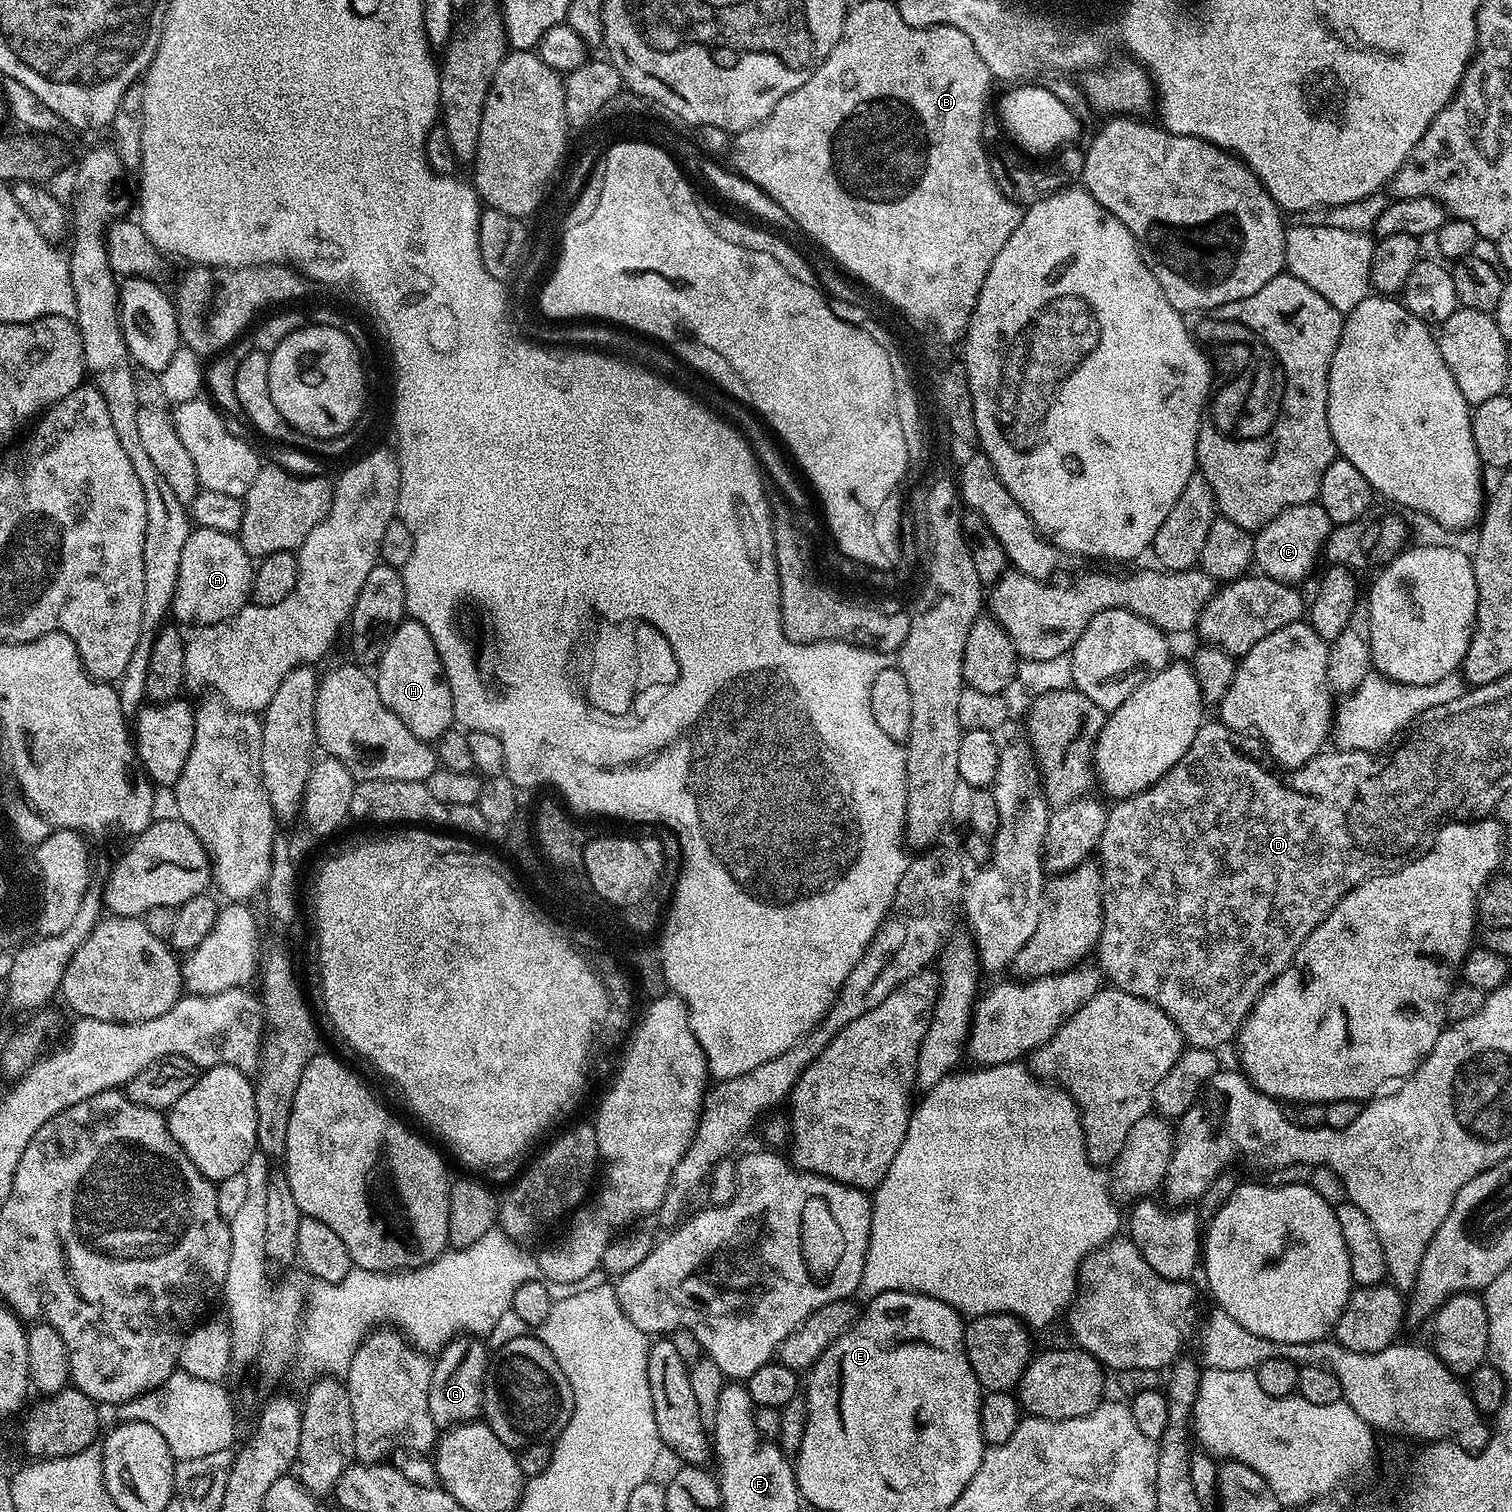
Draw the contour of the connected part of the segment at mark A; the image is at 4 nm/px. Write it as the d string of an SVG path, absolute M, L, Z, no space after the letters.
M196 528L190 538L186 538L186 546L182 546L171 615L177 616L184 624L195 626L229 620L239 608L249 603L253 571L253 557L246 554L236 536L222 534L218 530Z

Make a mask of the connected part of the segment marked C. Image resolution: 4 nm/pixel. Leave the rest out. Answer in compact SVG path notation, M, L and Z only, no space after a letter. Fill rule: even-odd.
M1319 502L1299 504L1282 510L1254 536L1254 564L1263 575L1283 584L1303 585L1303 580L1316 568L1316 559L1322 556L1322 549L1328 535L1332 533L1330 514L1322 510Z

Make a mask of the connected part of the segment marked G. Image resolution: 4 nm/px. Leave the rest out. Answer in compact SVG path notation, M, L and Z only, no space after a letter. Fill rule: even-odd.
M461 1334L440 1349L440 1361L437 1359L432 1365L430 1382L430 1418L434 1418L437 1429L447 1430L456 1424L467 1424L481 1415L486 1400L482 1385L490 1367L490 1352L484 1349L484 1343L483 1339Z

